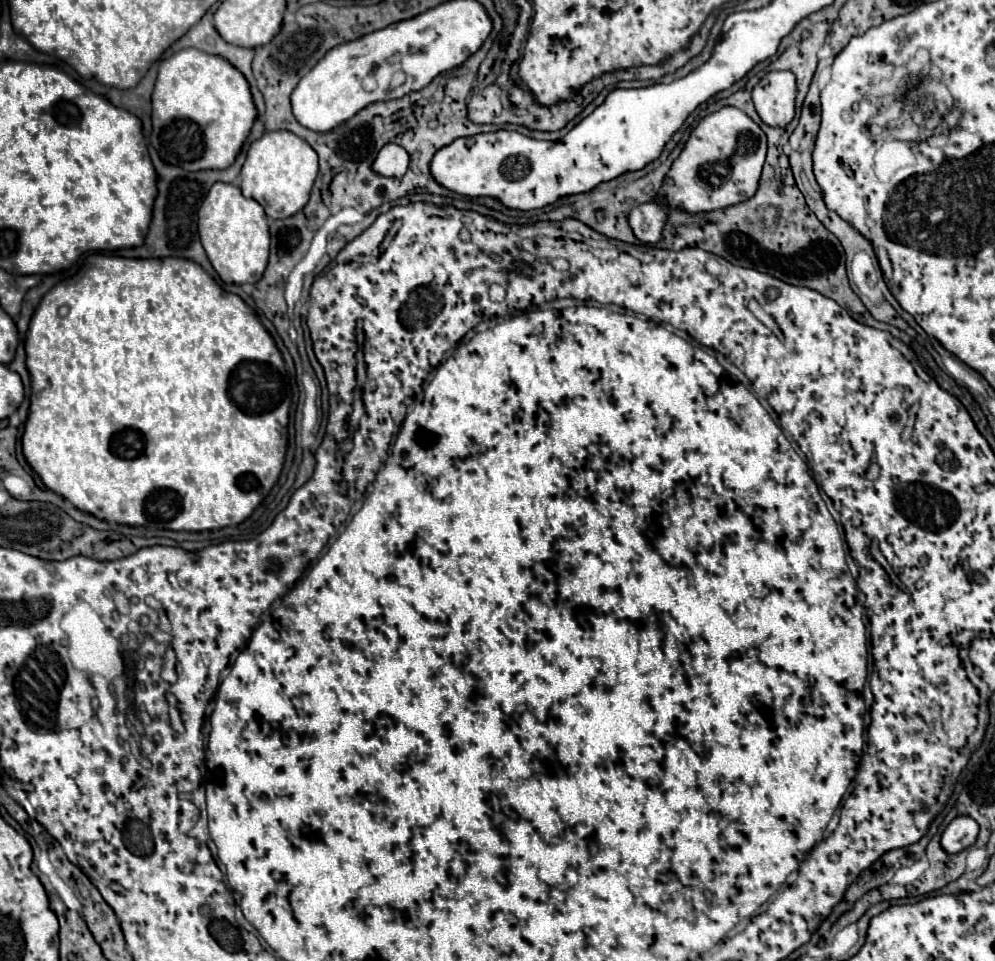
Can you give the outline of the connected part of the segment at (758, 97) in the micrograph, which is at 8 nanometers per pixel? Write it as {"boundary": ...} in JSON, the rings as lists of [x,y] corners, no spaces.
{"boundary":[[[769,72],[753,88],[753,102],[759,118],[773,128],[785,128],[795,116],[797,82],[791,72]]]}

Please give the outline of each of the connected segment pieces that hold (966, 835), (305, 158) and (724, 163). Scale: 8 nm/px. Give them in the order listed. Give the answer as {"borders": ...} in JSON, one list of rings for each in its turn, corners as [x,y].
{"borders":[[[[957,816],[941,834],[941,846],[947,854],[957,854],[975,844],[979,824],[969,816]]],[[[277,130],[277,132],[265,132],[261,138],[257,138],[249,150],[247,150],[247,160],[241,170],[241,192],[245,198],[257,200],[263,208],[265,214],[273,220],[277,218],[289,218],[297,212],[301,212],[309,200],[309,192],[313,188],[315,176],[317,176],[319,164],[317,164],[317,152],[299,136],[295,136],[289,130]]],[[[727,106],[705,116],[665,176],[661,186],[665,204],[645,202],[629,212],[629,224],[635,236],[645,244],[657,244],[661,240],[661,228],[673,210],[697,214],[749,200],[757,192],[765,152],[767,138],[763,130],[743,110]]]]}

